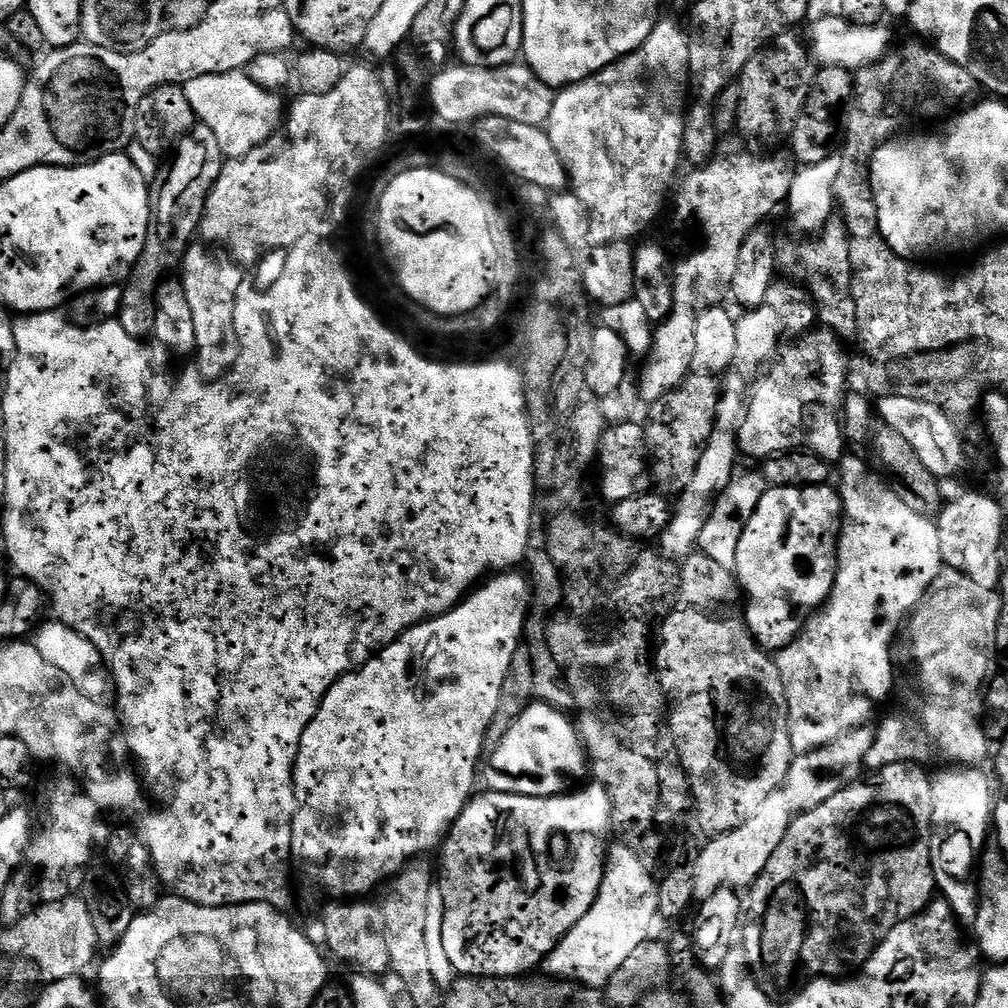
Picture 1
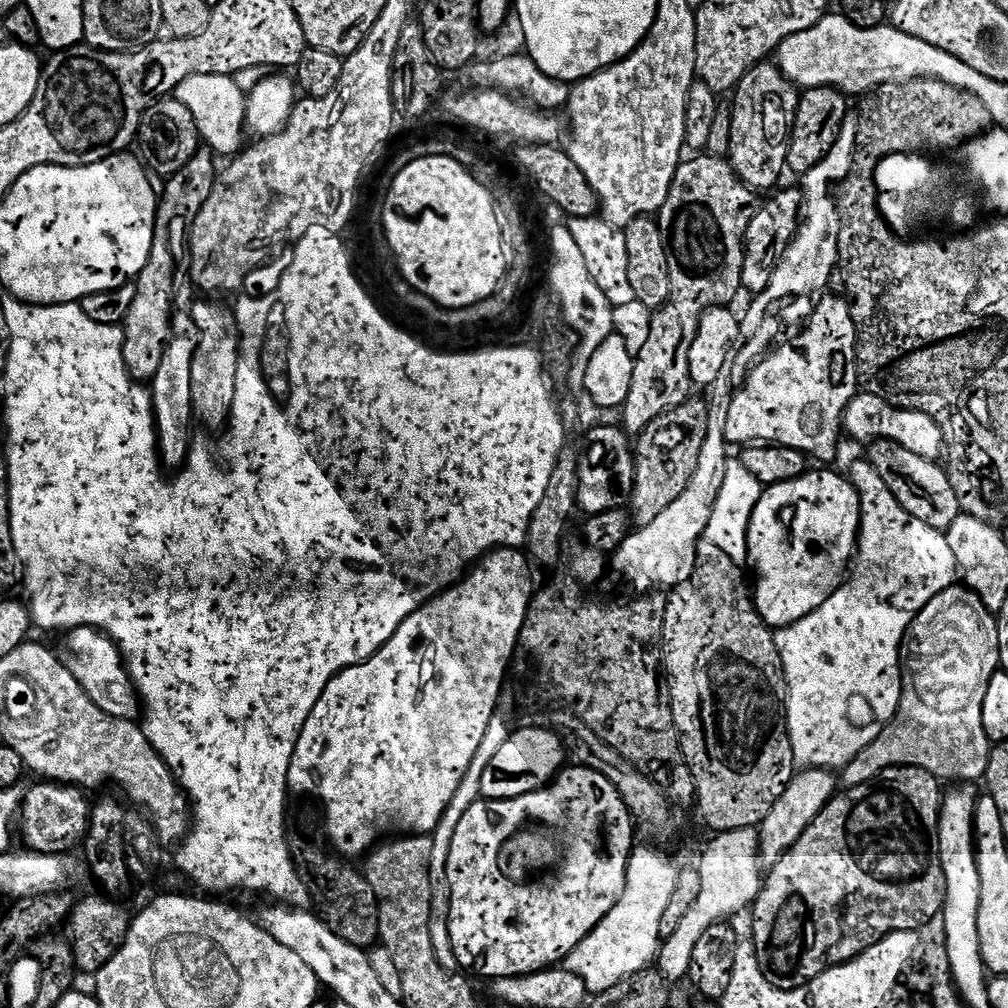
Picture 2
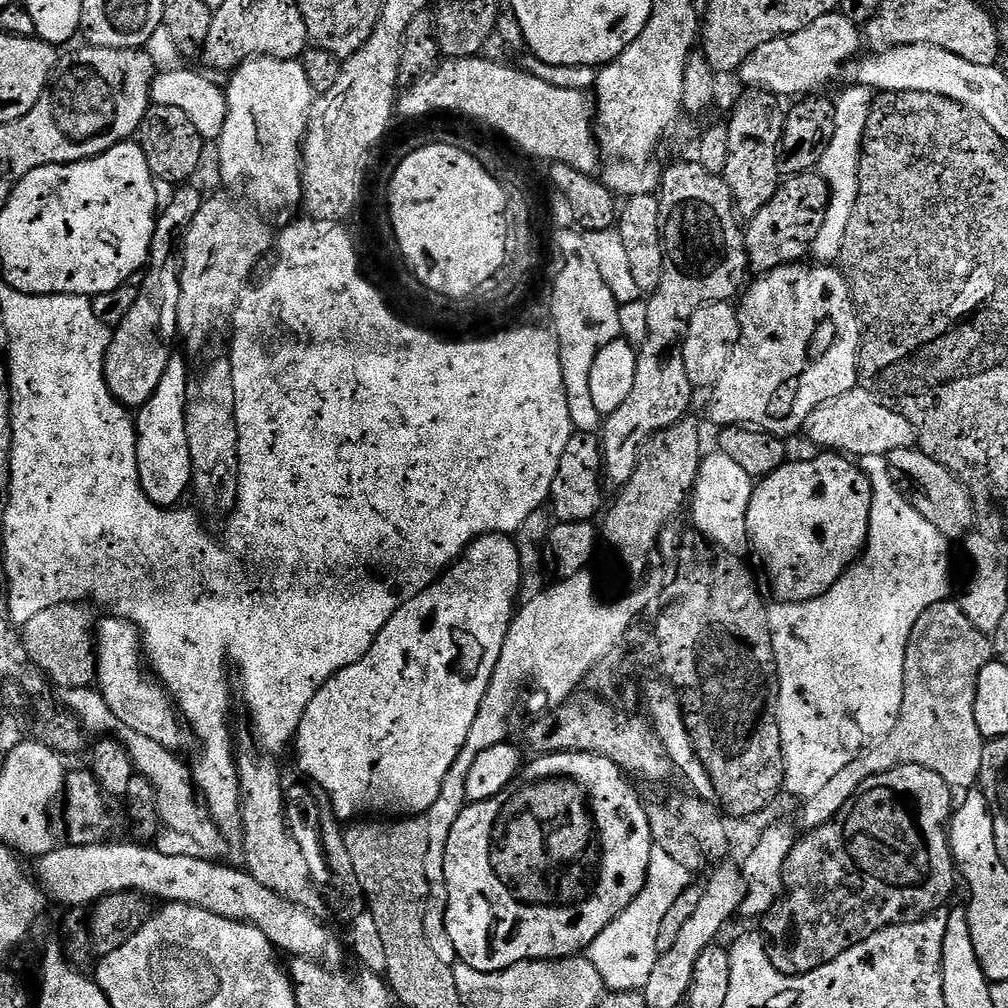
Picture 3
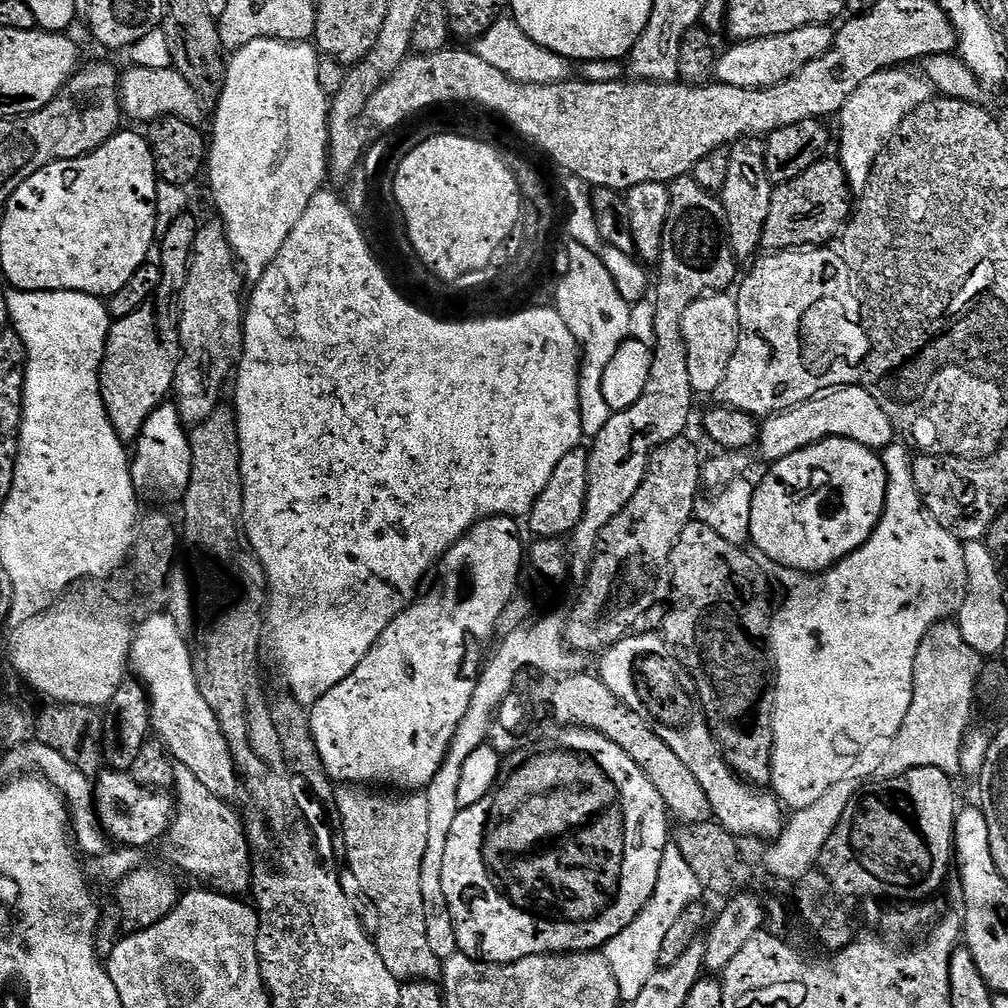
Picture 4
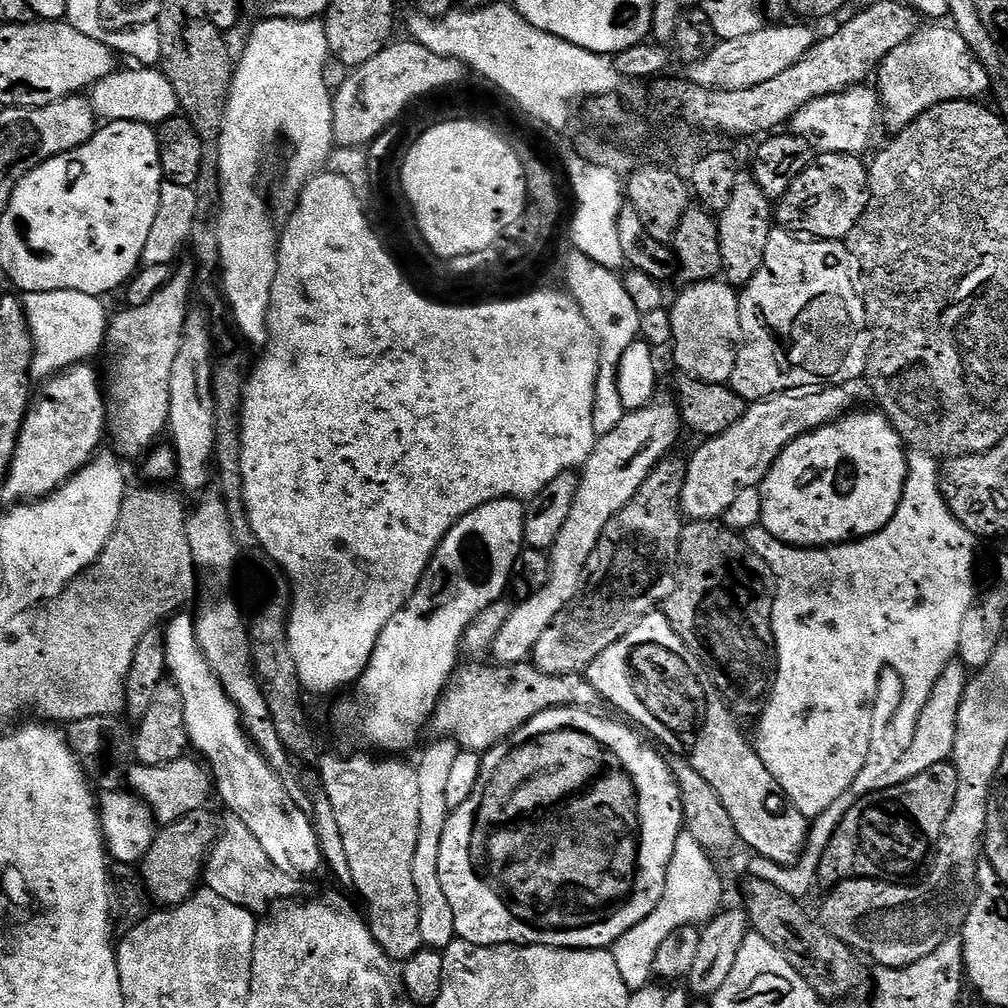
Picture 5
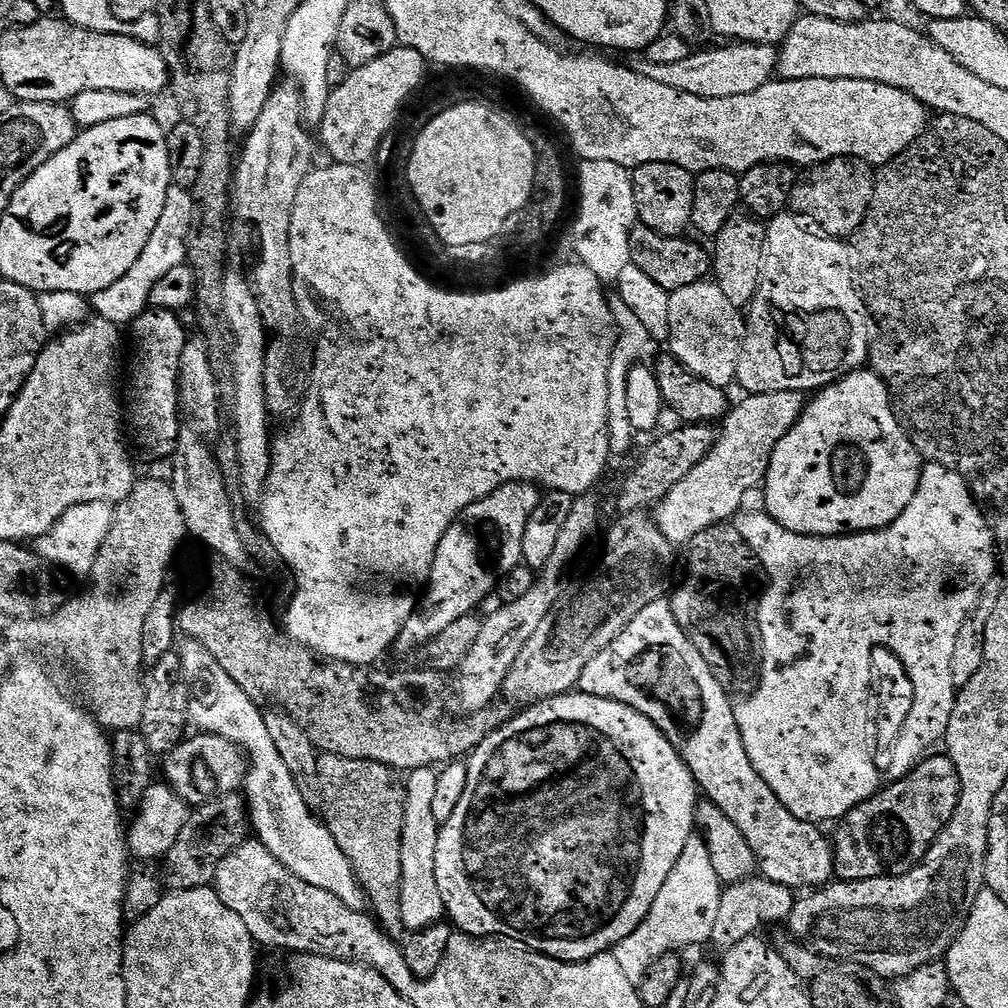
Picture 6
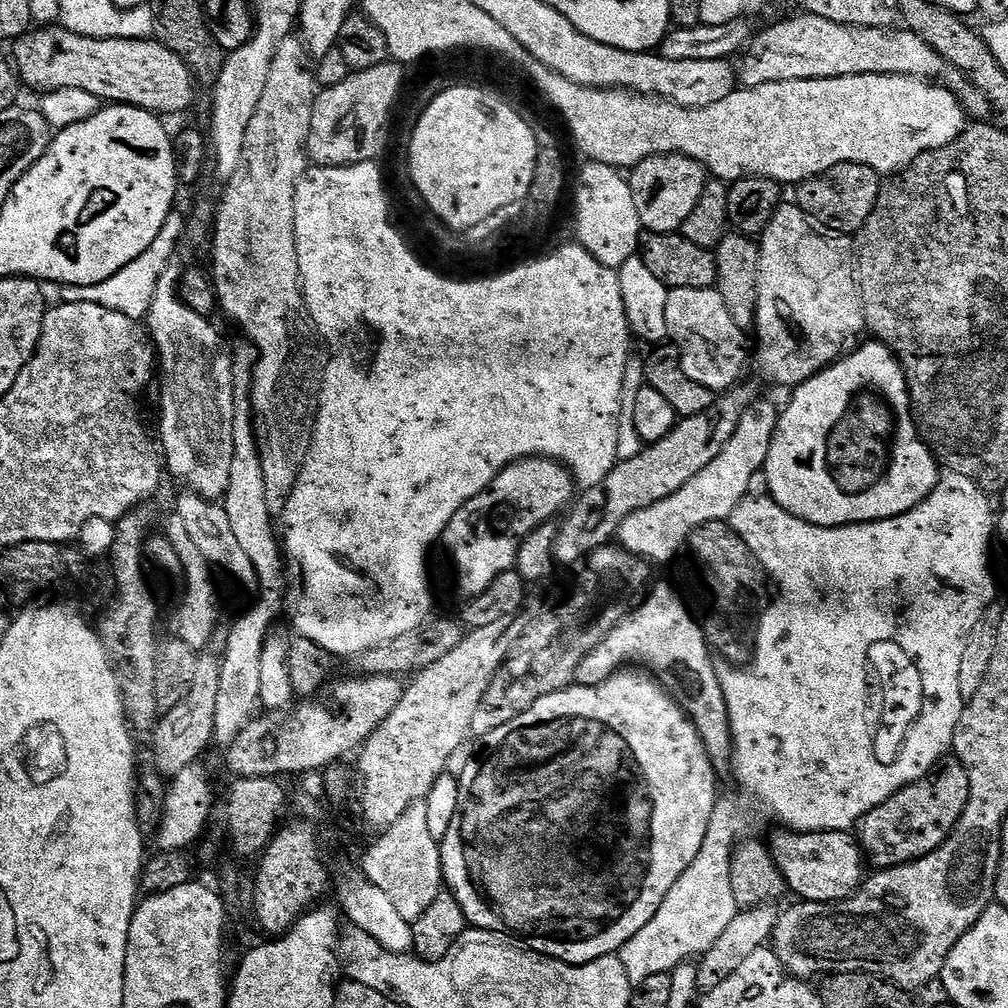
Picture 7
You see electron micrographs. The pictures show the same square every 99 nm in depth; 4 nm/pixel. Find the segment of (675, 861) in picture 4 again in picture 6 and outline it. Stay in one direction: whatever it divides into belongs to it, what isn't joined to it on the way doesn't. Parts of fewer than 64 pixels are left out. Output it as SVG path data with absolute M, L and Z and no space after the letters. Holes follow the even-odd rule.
M694 834L689 838L686 850L682 850L682 858L678 858L674 870L670 870L670 878L666 878L666 886L662 886L658 898L654 898L654 906L648 917L641 922L638 930L634 930L634 934L630 934L630 938L622 938L622 942L614 949L614 955L618 958L626 978L630 978L633 982L640 982L650 970L651 964L663 955L683 950L682 948L688 948L691 944L707 945L712 939L714 922L718 919L721 891L722 885L718 874L714 874L714 862L710 858L704 837Z

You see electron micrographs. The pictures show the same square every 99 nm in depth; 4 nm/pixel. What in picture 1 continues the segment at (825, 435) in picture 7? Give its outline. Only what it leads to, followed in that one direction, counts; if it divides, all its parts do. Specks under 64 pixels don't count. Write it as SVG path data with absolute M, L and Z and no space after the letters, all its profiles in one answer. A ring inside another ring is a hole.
M769 487L765 491L738 542L734 569L746 597L748 629L761 648L779 650L791 644L814 610L832 595L841 527L842 505L835 487Z

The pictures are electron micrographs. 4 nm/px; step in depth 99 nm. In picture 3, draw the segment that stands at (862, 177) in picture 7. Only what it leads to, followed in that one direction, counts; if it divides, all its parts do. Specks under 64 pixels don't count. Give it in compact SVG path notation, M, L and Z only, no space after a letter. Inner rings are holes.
M815 171L787 177L777 187L774 198L747 221L742 232L742 247L753 273L763 274L785 264L803 261L824 221L828 209L824 181Z

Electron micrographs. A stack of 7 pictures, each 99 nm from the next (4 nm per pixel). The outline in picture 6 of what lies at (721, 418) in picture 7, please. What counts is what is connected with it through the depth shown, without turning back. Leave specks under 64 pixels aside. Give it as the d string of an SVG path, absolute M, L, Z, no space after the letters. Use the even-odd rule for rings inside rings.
M679 425L654 441L640 456L640 461L628 472L620 484L620 497L616 504L621 513L648 510L657 505L682 480L698 466L716 444L717 431L713 425Z

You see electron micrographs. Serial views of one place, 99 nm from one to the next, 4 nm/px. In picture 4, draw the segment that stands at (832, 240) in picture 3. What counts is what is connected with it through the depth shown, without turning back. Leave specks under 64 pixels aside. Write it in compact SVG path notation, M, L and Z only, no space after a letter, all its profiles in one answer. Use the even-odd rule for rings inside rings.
M907 67L884 68L871 78L866 78L854 94L846 102L846 106L838 113L840 120L840 153L838 159L848 179L848 187L859 194L866 190L870 174L874 170L874 162L888 145L888 139L902 126L902 122L920 104L933 99L934 85L919 71L908 72Z

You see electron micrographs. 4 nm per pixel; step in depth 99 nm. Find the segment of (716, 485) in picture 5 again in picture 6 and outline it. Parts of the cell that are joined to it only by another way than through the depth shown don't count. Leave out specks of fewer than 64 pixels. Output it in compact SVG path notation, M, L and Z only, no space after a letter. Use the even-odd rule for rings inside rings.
M803 392L748 394L743 398L745 400L724 417L724 429L719 429L716 444L702 462L669 491L655 509L657 526L674 546L687 545L702 530L731 521L741 511L746 490L763 485L778 442L782 442L784 435L798 422L806 403Z

